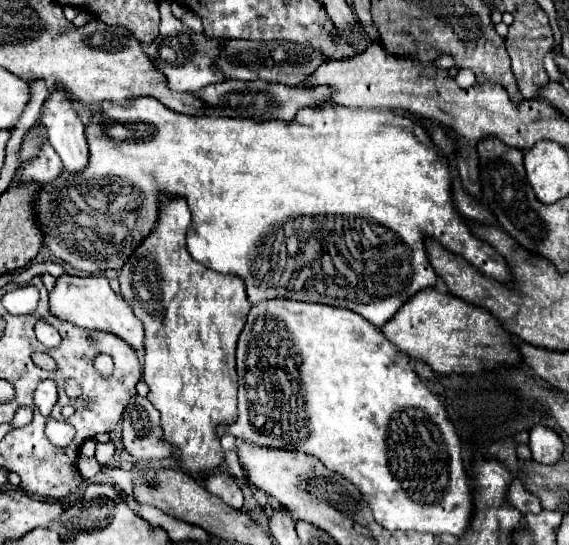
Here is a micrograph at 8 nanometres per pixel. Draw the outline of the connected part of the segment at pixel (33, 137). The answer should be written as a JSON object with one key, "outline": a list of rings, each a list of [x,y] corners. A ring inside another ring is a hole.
{"outline":[[[34,126],[26,136],[24,136],[24,142],[20,146],[20,164],[24,164],[26,160],[34,158],[40,150],[40,142],[46,140],[46,130],[44,126]]]}

